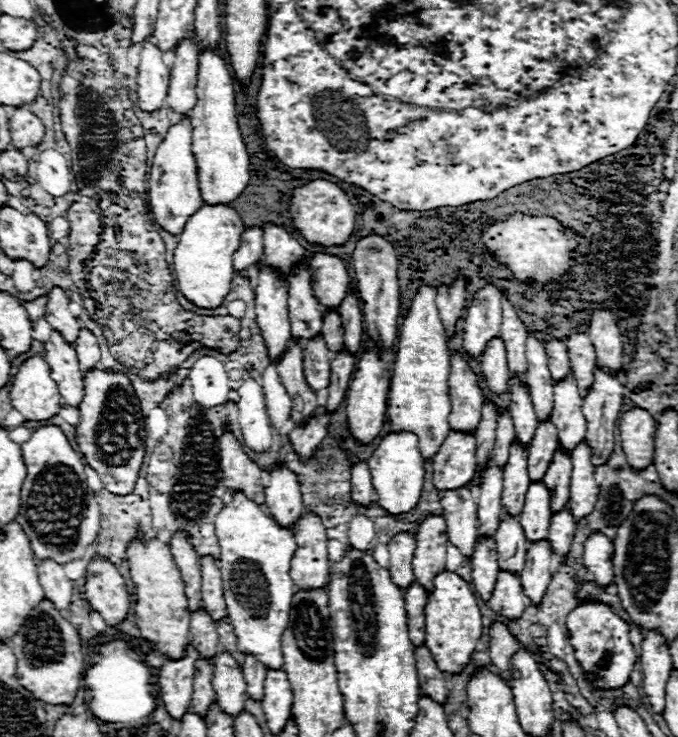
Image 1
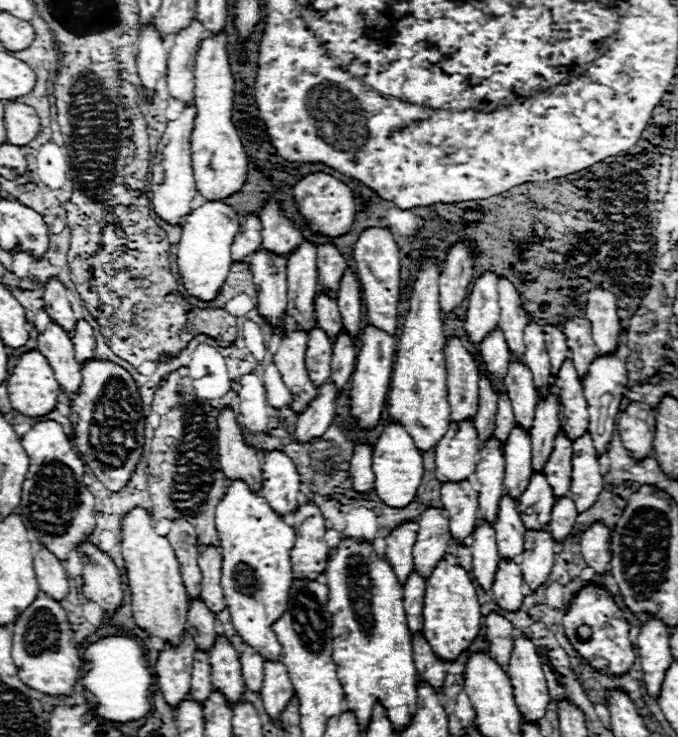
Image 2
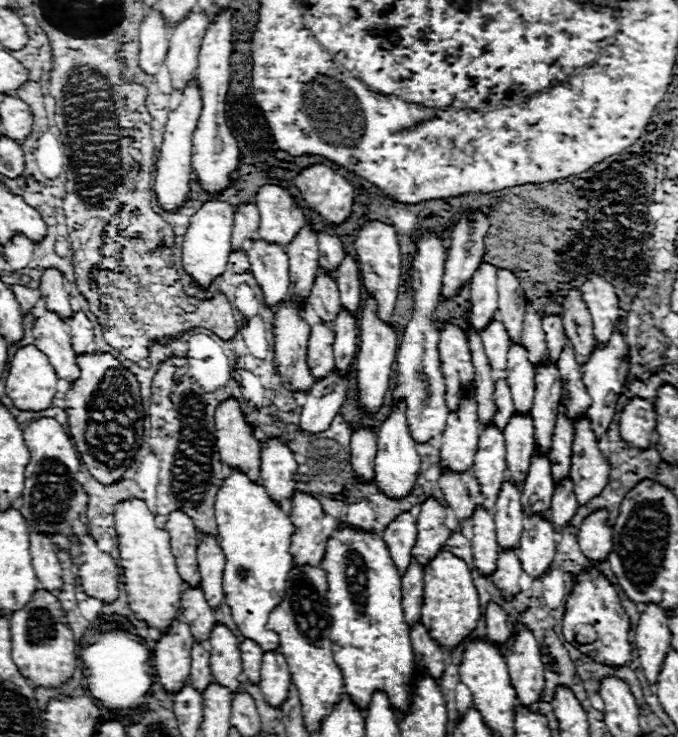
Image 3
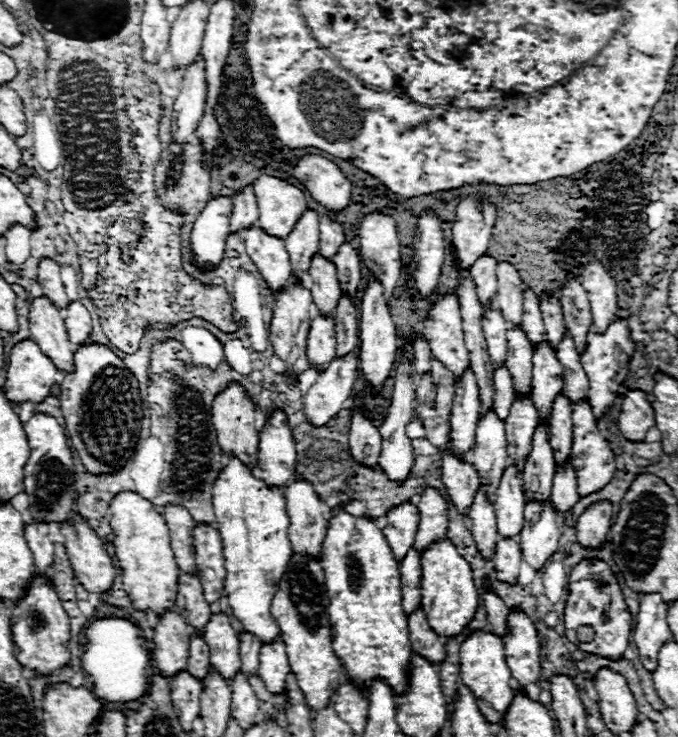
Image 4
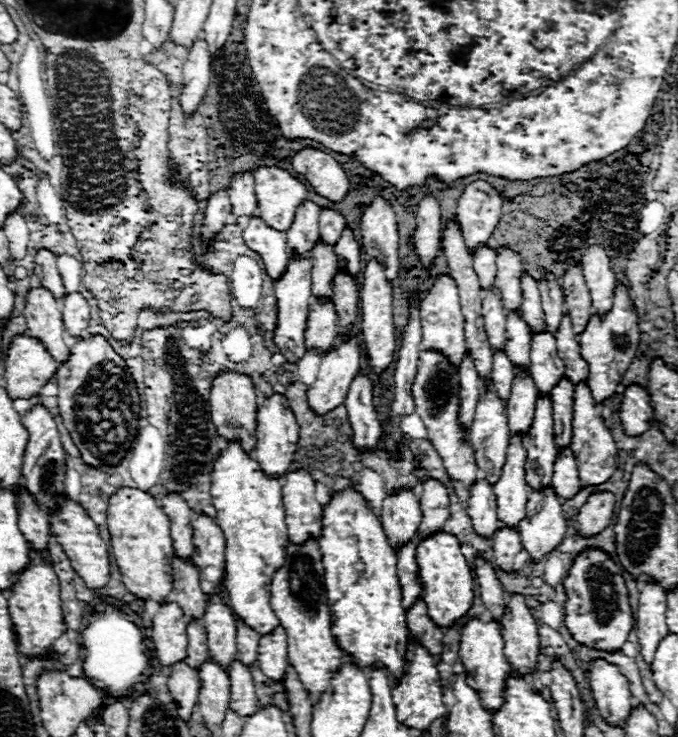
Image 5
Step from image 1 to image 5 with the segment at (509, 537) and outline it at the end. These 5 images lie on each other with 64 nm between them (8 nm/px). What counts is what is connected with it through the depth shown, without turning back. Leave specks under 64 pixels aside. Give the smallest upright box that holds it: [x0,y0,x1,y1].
[494,436,528,528]

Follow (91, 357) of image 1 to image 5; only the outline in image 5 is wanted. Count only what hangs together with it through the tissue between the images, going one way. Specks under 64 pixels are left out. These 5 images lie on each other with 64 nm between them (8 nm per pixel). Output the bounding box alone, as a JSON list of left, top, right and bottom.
[62,294,90,338]

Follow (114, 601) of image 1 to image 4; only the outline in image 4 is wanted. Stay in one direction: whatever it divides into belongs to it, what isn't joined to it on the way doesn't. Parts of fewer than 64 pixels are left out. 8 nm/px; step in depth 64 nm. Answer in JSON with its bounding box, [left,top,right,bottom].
[60,514,116,594]

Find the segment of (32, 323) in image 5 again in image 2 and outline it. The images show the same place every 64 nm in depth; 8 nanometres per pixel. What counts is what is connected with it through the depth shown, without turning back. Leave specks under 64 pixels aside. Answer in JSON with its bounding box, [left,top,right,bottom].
[38,322,82,400]

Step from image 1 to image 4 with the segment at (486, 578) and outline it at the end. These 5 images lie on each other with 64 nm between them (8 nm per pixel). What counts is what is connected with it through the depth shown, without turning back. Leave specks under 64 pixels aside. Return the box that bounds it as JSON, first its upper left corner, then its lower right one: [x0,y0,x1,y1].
[468,488,500,560]

